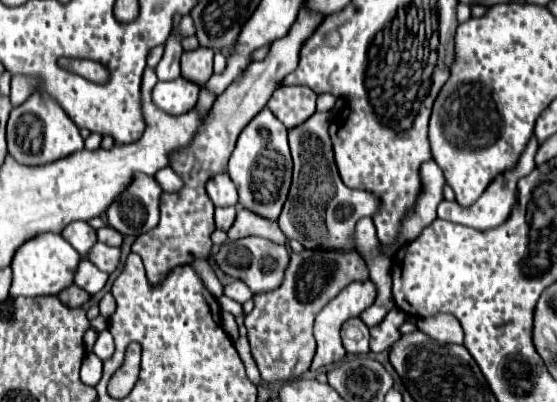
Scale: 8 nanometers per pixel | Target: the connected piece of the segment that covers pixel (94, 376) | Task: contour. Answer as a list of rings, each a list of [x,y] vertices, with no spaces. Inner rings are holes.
[[[90,351],[88,355],[85,355],[80,377],[86,385],[96,385],[100,381],[100,377],[102,377],[102,359],[96,353]]]

